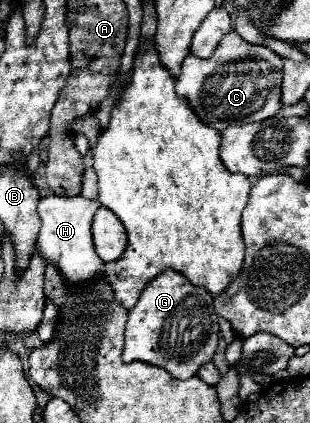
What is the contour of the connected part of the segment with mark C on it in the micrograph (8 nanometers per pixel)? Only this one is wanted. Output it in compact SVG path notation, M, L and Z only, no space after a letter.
M236 32L226 34L210 58L188 54L182 74L176 80L176 94L184 98L194 114L210 128L224 130L234 124L262 122L272 118L282 106L278 102L282 84L282 58L266 46L244 42Z

